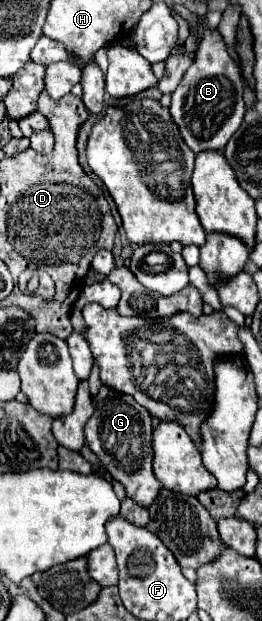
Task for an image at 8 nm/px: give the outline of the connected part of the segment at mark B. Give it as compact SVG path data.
M206 16L200 18L204 38L200 42L194 64L186 70L180 86L172 92L170 112L180 128L184 142L194 150L222 150L232 134L240 128L246 104L244 104L244 82L236 60L228 54L228 46L218 30L210 30Z

